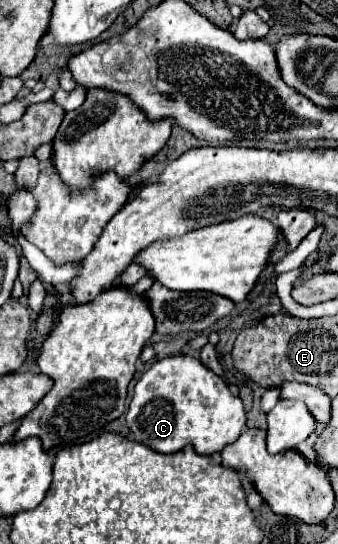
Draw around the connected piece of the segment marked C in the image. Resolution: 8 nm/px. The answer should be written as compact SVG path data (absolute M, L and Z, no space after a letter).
M189 355L155 361L137 381L127 411L127 427L133 439L157 453L177 453L185 445L193 445L199 455L219 453L237 441L245 429L245 421L247 415L241 399L233 395L221 377Z

